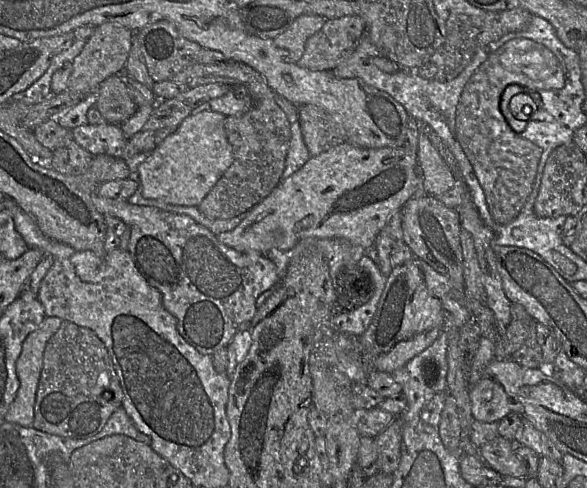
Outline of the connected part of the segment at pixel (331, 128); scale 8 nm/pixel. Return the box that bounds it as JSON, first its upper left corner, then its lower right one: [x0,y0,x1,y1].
[298,105,347,156]

